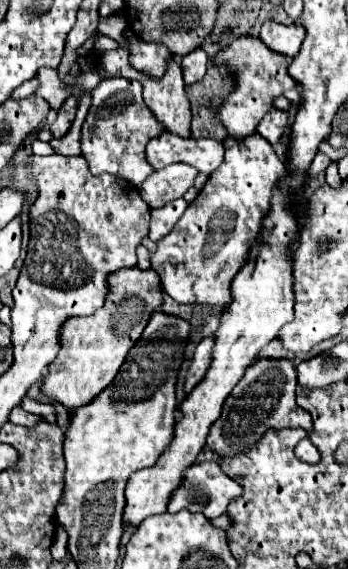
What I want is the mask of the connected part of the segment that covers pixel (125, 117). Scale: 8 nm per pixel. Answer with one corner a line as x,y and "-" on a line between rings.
111,77
103,79
93,89
93,105
81,131
81,151
89,161
91,173
111,173
139,187
151,173
155,173
145,159
145,145
163,131
163,123
143,101
139,81

